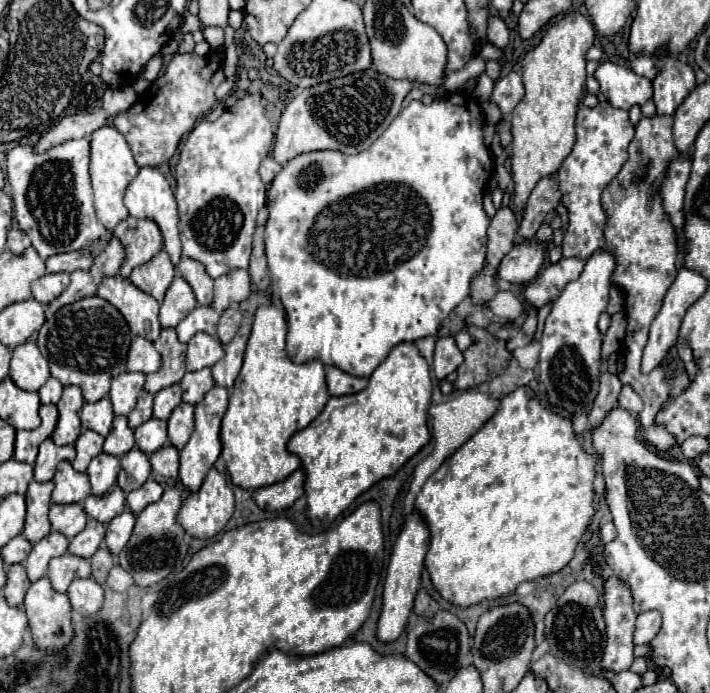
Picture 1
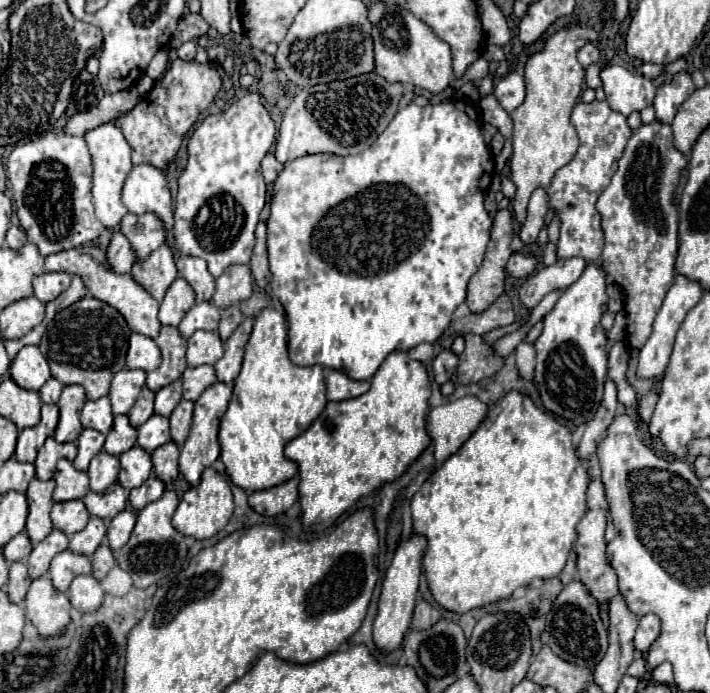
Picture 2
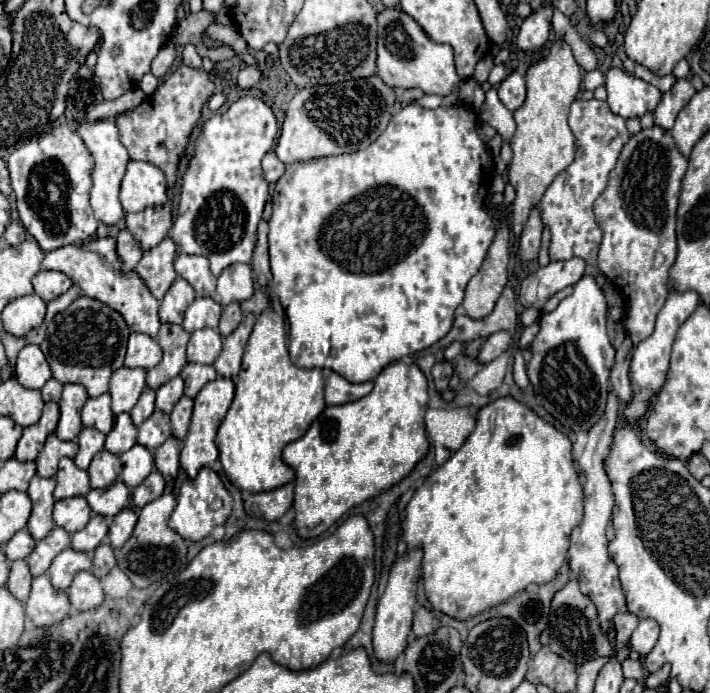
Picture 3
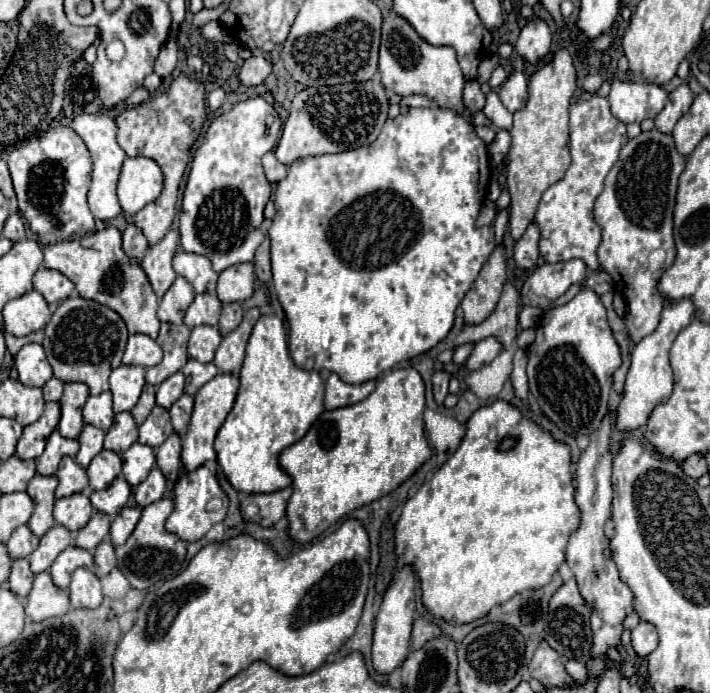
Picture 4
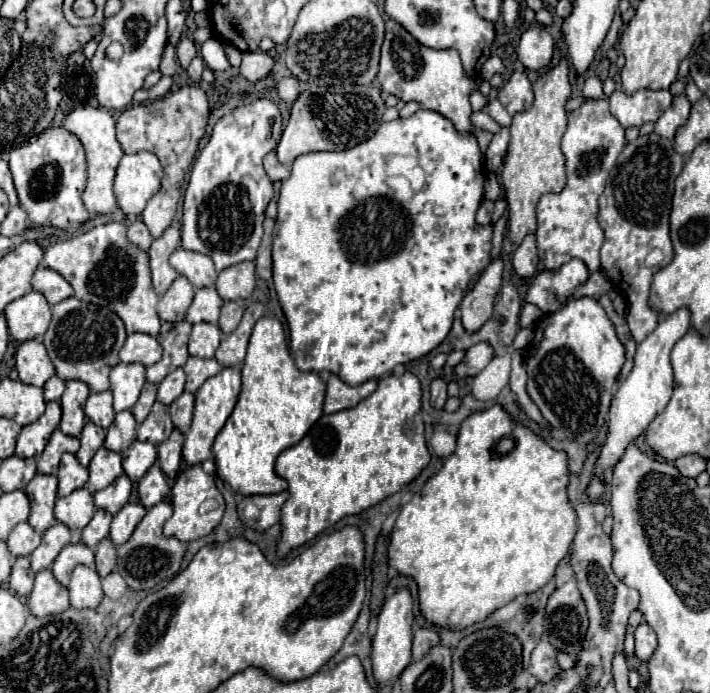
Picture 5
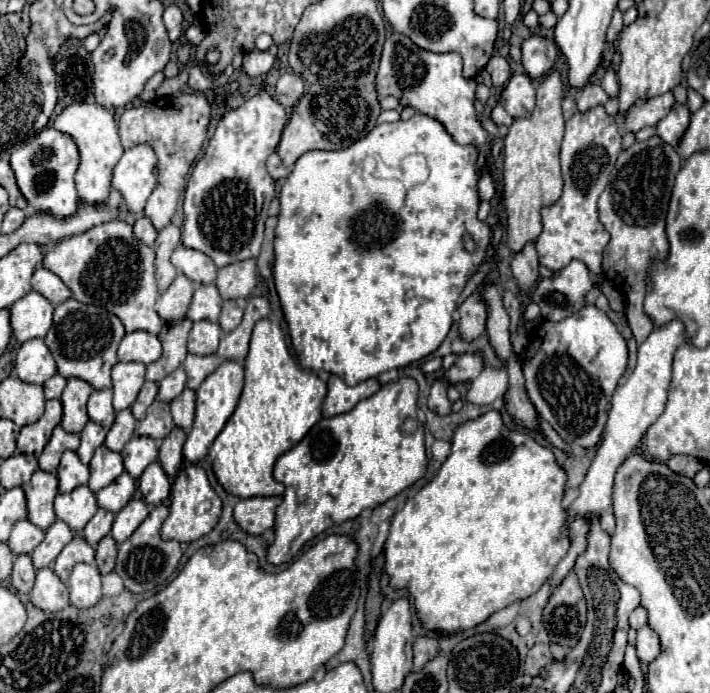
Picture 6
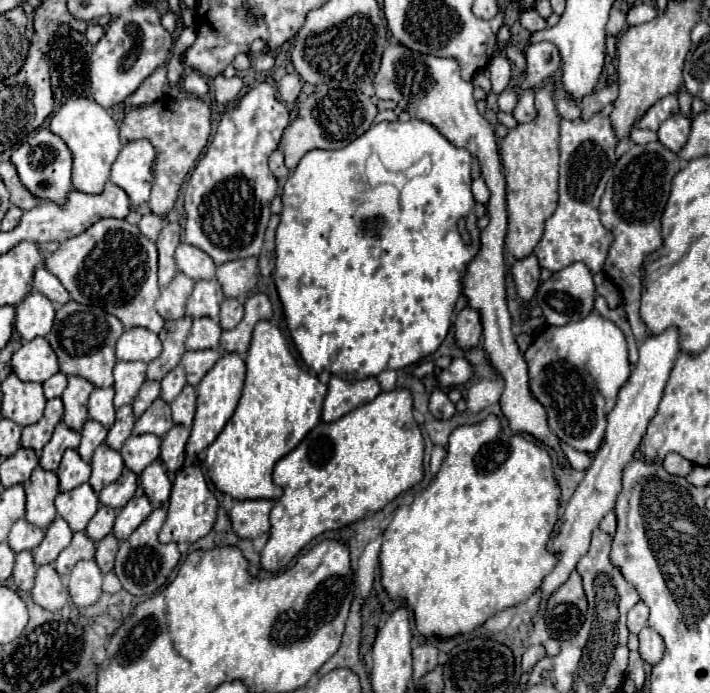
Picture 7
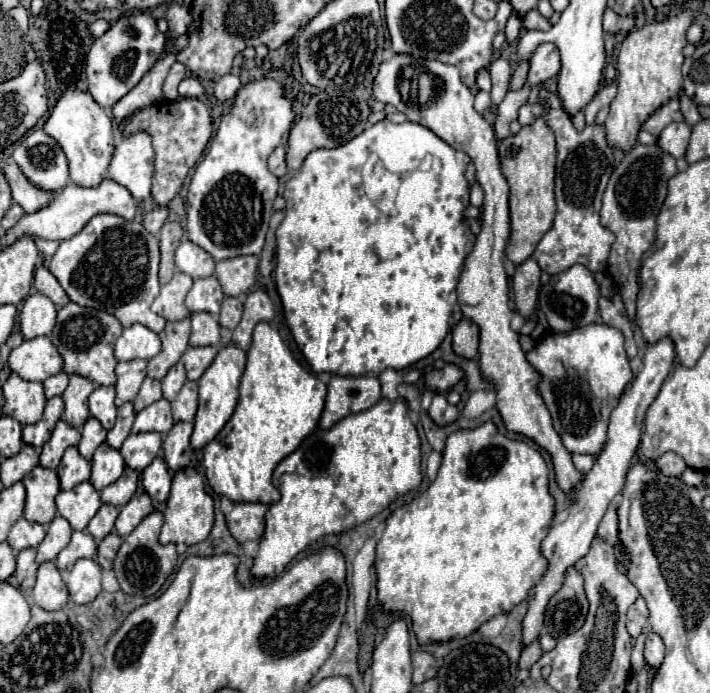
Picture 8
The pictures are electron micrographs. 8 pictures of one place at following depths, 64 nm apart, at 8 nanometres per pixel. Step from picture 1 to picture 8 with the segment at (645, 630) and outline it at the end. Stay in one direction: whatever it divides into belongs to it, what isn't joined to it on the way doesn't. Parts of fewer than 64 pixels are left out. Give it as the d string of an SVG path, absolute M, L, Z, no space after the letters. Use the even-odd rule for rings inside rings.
M652 630L646 632L644 658L646 658L648 666L652 666L652 668L658 668L658 666L662 664L662 660L664 660L664 642L662 642L662 638L660 638L656 632L652 632Z

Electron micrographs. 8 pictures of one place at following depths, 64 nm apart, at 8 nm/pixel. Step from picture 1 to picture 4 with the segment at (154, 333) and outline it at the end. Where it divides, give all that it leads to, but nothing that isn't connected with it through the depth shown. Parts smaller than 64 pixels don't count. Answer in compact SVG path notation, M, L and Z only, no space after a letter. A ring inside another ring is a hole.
M108 226L82 238L46 246L42 266L58 270L66 278L70 278L82 298L106 304L108 308L116 310L124 318L130 334L142 332L148 334L150 338L158 336L160 330L160 320L156 316L158 298L152 292L142 268L138 264L130 264L130 258L124 254L122 234L116 228Z

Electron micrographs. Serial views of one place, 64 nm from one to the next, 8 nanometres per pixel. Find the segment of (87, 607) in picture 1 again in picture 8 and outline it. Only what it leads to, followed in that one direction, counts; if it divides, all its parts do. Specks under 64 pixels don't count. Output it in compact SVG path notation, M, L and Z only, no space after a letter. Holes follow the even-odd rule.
M94 558L78 560L68 574L68 590L70 598L76 604L90 604L100 594L100 578L102 568Z

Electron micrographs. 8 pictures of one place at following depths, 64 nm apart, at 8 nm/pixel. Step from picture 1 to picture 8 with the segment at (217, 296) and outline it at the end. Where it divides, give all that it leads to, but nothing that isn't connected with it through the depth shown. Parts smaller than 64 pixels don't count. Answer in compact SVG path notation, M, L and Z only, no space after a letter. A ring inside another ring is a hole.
M238 256L216 264L216 278L220 280L226 296L248 292L256 282L258 256Z

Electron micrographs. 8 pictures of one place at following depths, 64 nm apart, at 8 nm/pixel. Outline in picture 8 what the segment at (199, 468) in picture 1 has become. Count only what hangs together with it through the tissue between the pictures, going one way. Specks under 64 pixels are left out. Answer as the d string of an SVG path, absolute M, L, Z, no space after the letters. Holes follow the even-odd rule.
M228 344L218 352L218 356L210 364L210 368L198 380L200 404L198 404L198 412L196 412L196 420L194 420L194 432L192 432L192 448L194 450L200 450L208 442L212 442L216 438L216 434L224 428L224 424L230 420L230 416L236 408L236 402L238 402L238 386L240 386L244 366L246 366L246 352L242 352L234 344Z

